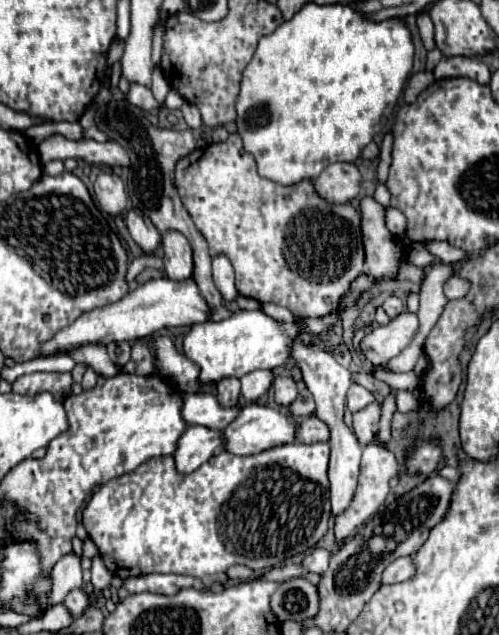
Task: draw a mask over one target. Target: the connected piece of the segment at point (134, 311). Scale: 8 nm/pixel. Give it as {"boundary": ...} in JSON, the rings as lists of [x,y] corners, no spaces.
{"boundary":[[[158,278],[158,280],[150,280],[146,284],[140,284],[134,292],[126,294],[122,300],[118,300],[116,304],[104,306],[100,310],[92,310],[86,312],[84,316],[80,316],[72,326],[60,330],[52,340],[42,344],[42,352],[44,356],[50,356],[58,350],[70,350],[88,342],[94,344],[110,344],[110,342],[136,342],[138,338],[146,338],[152,336],[154,332],[170,326],[192,326],[192,324],[200,324],[208,320],[208,304],[204,302],[204,298],[200,296],[196,284],[192,278],[176,282],[176,280],[168,280],[168,278]]]}

